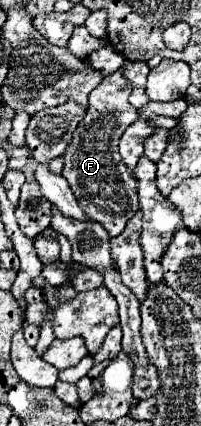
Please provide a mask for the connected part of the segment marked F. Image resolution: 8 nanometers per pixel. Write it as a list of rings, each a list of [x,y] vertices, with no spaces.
[[[121,70],[105,76],[103,82],[91,92],[87,116],[75,130],[75,136],[63,154],[63,178],[71,184],[71,190],[87,218],[99,222],[109,236],[119,236],[127,220],[139,210],[137,180],[133,178],[133,170],[127,170],[119,154],[121,134],[139,118],[137,110],[127,100],[131,88],[133,86]]]

